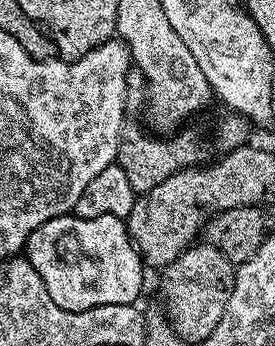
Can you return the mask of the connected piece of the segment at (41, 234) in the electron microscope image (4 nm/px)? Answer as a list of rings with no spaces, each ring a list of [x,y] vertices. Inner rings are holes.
[[[68,214],[66,216],[53,218],[49,222],[37,226],[37,230],[33,230],[33,234],[29,234],[29,238],[25,245],[25,255],[27,260],[33,266],[33,270],[37,270],[37,274],[41,274],[41,282],[45,282],[45,290],[49,290],[49,298],[53,298],[53,302],[57,302],[57,306],[61,306],[61,310],[84,312],[90,308],[96,308],[97,306],[109,306],[110,304],[135,304],[136,301],[138,301],[139,291],[143,288],[143,272],[145,273],[145,265],[139,252],[136,251],[135,245],[131,243],[131,236],[127,233],[124,217],[121,216],[105,214],[101,218],[81,218],[74,214]]]

